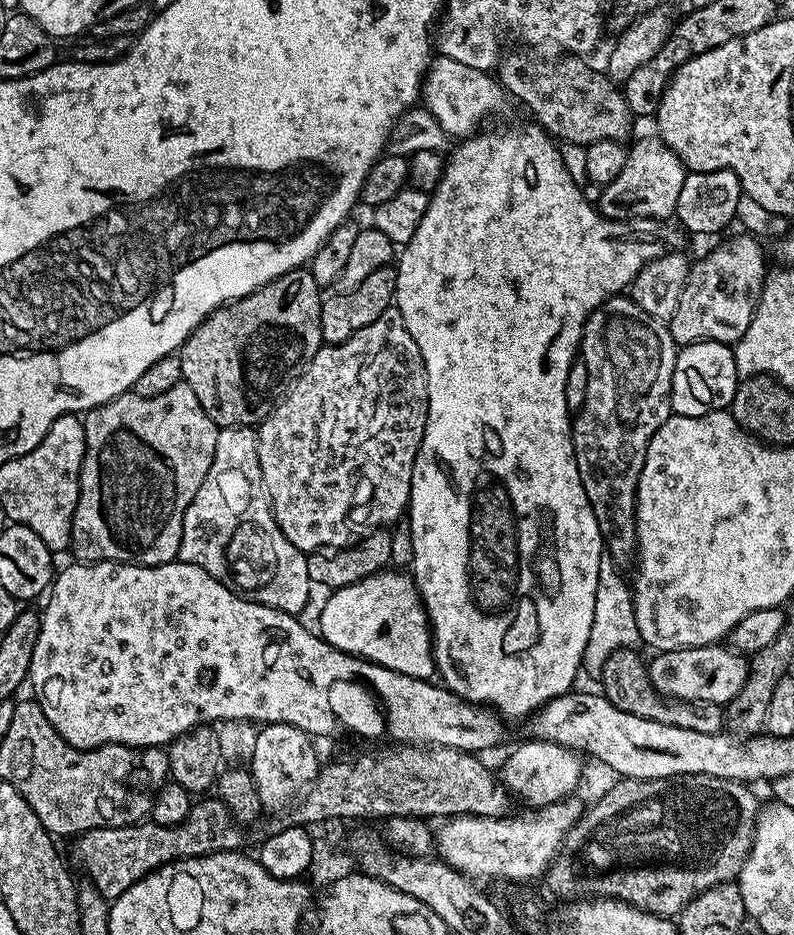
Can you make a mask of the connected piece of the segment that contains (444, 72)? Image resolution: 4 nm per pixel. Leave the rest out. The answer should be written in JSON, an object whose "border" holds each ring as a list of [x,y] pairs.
{"border":[[[437,55],[431,61],[422,85],[423,107],[438,118],[438,126],[442,126],[449,138],[467,138],[481,131],[483,124],[480,123],[491,112],[502,111],[504,100],[504,87],[492,72],[474,70],[474,66],[454,62],[449,56]]]}

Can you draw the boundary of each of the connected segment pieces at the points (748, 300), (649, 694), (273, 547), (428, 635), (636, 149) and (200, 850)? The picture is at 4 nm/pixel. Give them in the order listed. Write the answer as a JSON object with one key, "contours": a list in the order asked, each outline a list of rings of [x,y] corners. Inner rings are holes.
{"contours":[[[[732,236],[709,256],[702,257],[697,264],[695,261],[670,321],[677,345],[690,344],[693,340],[735,345],[746,334],[746,326],[750,326],[750,318],[756,313],[765,275],[764,256],[752,236]]],[[[624,648],[620,652],[613,654],[606,662],[604,673],[602,675],[602,694],[618,710],[626,710],[626,714],[638,714],[638,718],[650,718],[654,722],[662,722],[670,726],[682,726],[682,730],[698,730],[698,734],[721,734],[726,728],[726,708],[725,705],[715,704],[714,702],[698,702],[686,700],[669,700],[661,696],[659,690],[654,686],[654,682],[648,673],[648,664],[646,660],[638,654],[639,651],[631,648]]],[[[255,427],[222,428],[217,431],[214,462],[210,462],[210,470],[184,515],[179,559],[206,570],[206,574],[238,590],[245,600],[253,600],[274,610],[300,614],[308,604],[308,595],[314,591],[313,582],[308,577],[308,556],[298,551],[294,542],[282,534],[274,518],[268,491],[264,489],[262,466],[258,462],[256,433]]],[[[407,571],[375,572],[362,582],[335,589],[320,612],[319,635],[338,650],[380,664],[419,680],[432,680],[438,672],[434,655],[434,629],[428,609]]],[[[659,138],[640,140],[628,148],[626,166],[614,182],[603,185],[600,190],[598,211],[601,216],[611,220],[654,220],[675,217],[678,206],[678,194],[682,194],[682,182],[686,175],[681,162]]],[[[200,798],[193,803],[190,814],[186,814],[186,818],[181,824],[175,824],[174,826],[162,826],[161,824],[154,824],[151,822],[141,822],[138,824],[127,824],[126,826],[118,826],[117,828],[95,828],[89,832],[82,832],[79,836],[75,837],[74,844],[76,844],[76,860],[80,864],[84,864],[84,868],[88,871],[91,887],[97,888],[101,894],[103,894],[105,900],[111,902],[118,899],[122,894],[126,894],[126,890],[130,890],[130,886],[134,886],[142,878],[146,878],[154,870],[158,870],[164,864],[172,864],[175,860],[185,860],[186,858],[198,858],[199,856],[209,856],[215,852],[234,852],[241,847],[240,843],[243,842],[244,836],[241,825],[230,814],[230,810],[226,805],[218,798],[211,798],[212,800],[204,800],[208,798]]]]}

